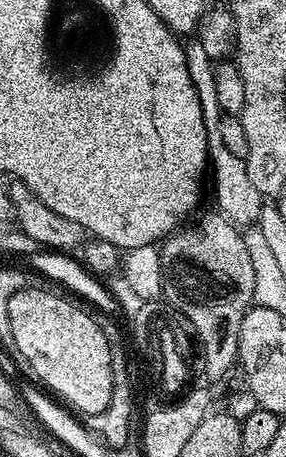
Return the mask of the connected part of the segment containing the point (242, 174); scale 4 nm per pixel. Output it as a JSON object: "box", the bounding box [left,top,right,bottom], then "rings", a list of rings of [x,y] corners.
{"box":[185,37,264,226],"rings":[[[196,37],[185,42],[185,55],[191,80],[194,81],[195,91],[198,93],[199,104],[202,105],[203,124],[206,125],[209,164],[211,170],[214,169],[214,195],[218,205],[217,210],[236,226],[253,226],[260,218],[261,209],[264,206],[264,197],[258,193],[258,189],[251,183],[250,173],[246,170],[247,160],[231,153],[226,147],[224,139],[222,139],[224,113],[222,113],[214,75],[214,61],[208,57],[206,49],[203,48],[199,38]]]}

